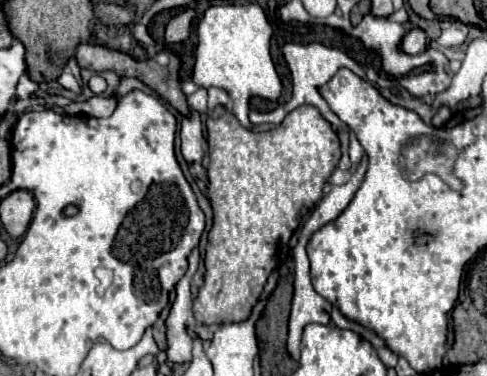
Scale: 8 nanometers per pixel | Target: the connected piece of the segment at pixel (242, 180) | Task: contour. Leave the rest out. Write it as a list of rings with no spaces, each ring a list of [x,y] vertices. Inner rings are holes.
[[[217,106],[209,118],[207,118],[207,142],[209,142],[209,158],[211,158],[211,164],[209,164],[209,202],[213,206],[213,214],[215,214],[215,222],[213,222],[213,228],[209,232],[209,242],[207,242],[207,256],[205,256],[205,284],[199,288],[199,294],[193,302],[193,312],[195,312],[195,318],[201,322],[201,324],[227,324],[227,322],[243,322],[253,306],[257,304],[259,300],[259,294],[263,292],[263,286],[271,274],[271,270],[275,268],[277,264],[277,252],[283,244],[285,238],[291,238],[295,228],[299,226],[301,218],[321,200],[323,196],[323,188],[331,176],[331,172],[335,170],[339,158],[341,158],[341,144],[339,144],[339,138],[337,138],[337,132],[333,130],[333,126],[321,116],[321,112],[317,112],[317,108],[313,106],[301,106],[301,108],[295,108],[293,112],[287,114],[287,118],[277,126],[277,128],[271,128],[267,132],[251,132],[247,128],[243,128],[239,124],[239,120],[233,116],[233,112],[225,110],[223,106]]]

